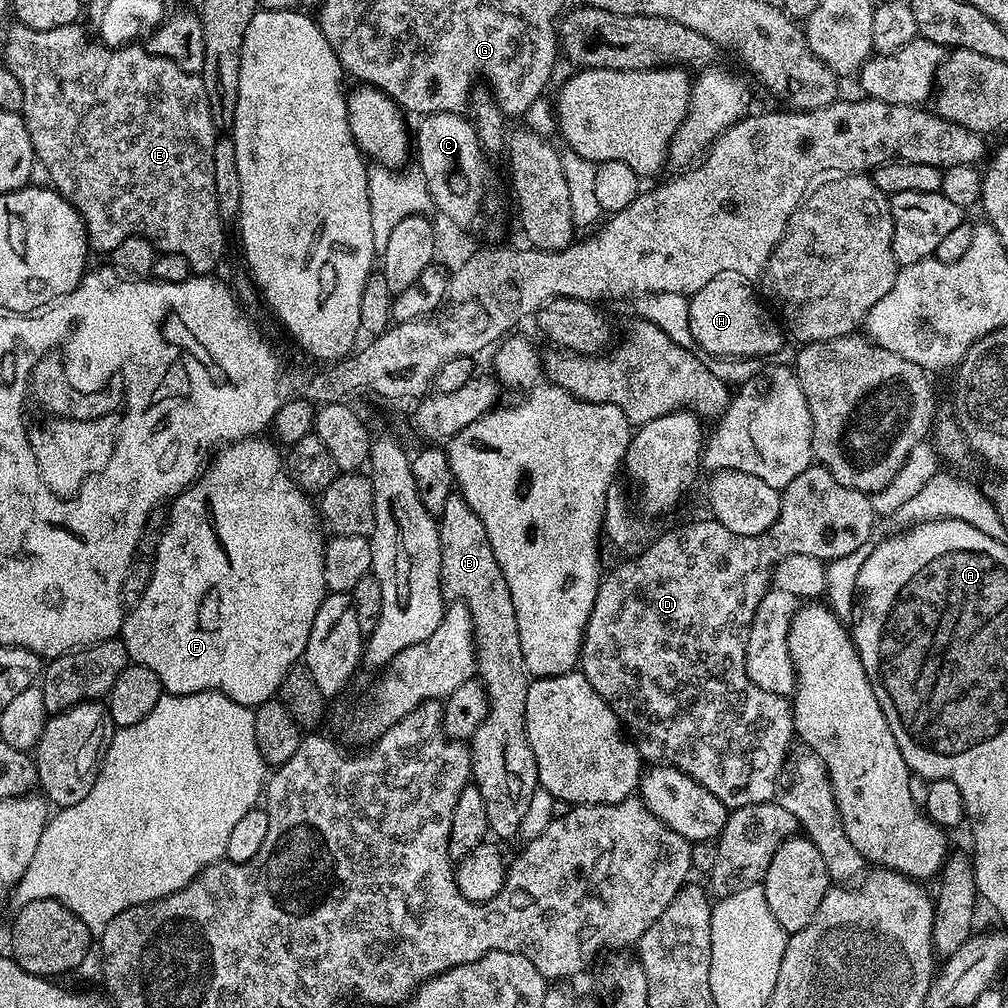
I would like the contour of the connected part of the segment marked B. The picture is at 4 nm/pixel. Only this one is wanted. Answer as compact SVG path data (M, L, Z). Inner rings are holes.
M453 494L450 498L446 498L446 506L438 514L438 523L441 542L441 590L449 601L465 604L470 610L472 632L476 635L476 671L488 695L488 713L486 718L482 718L482 726L478 726L478 730L474 730L470 741L472 749L472 780L474 781L474 787L482 794L482 802L486 802L486 818L488 819L491 835L493 837L515 836L516 838L521 835L520 827L523 824L523 818L526 817L528 808L531 806L532 795L538 789L538 766L534 758L534 750L530 750L530 742L526 734L526 694L528 693L530 677L522 658L522 642L518 642L518 618L514 614L514 598L510 598L510 586L506 586L506 574L502 574L502 566L498 566L498 558L494 558L494 550L490 546L490 538L486 534L486 526L482 522L482 518L478 518L478 514L474 514L474 510L470 510L470 506L464 501L463 496Z

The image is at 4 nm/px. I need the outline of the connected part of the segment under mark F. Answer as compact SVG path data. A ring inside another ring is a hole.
M257 434L248 436L245 440L233 440L232 443L223 445L215 453L216 461L209 468L207 465L203 469L196 483L184 489L171 501L172 509L166 512L164 533L152 560L150 586L146 586L146 594L142 594L139 602L131 605L130 611L125 615L122 639L128 651L129 661L146 666L146 670L154 670L154 674L158 674L161 689L169 696L221 692L223 696L228 696L234 702L250 709L273 699L279 693L286 674L291 672L293 666L303 657L307 639L310 638L311 624L328 592L324 573L326 532L322 527L322 517L313 497L292 481L285 457L279 452L281 449L271 439L268 441L263 440L264 438L263 435Z

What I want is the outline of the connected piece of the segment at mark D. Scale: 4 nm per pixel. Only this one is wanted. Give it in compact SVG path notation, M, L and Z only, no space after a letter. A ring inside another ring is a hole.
M813 466L802 470L794 482L787 484L780 492L780 513L770 526L768 532L760 536L735 536L726 526L719 524L715 518L696 520L693 524L684 524L673 532L666 532L658 537L641 556L620 564L612 573L605 575L600 582L600 589L594 598L594 606L590 610L590 618L586 622L584 641L580 647L579 671L584 673L584 679L598 690L598 694L609 708L614 710L617 721L634 737L635 751L639 752L645 761L653 765L666 764L673 768L680 768L694 782L706 786L714 798L721 800L728 809L742 806L758 806L767 800L775 801L778 796L778 785L781 783L780 771L785 771L786 761L789 759L788 747L794 744L796 727L792 721L792 706L785 697L770 694L770 690L762 690L762 686L754 686L746 674L746 642L748 631L754 618L754 610L758 610L758 602L768 593L772 584L772 570L776 567L780 557L790 554L810 554L814 558L831 562L842 558L846 554L861 551L864 543L872 536L872 527L878 523L876 508L872 504L872 496L867 492L859 492L850 486L842 486L828 468Z

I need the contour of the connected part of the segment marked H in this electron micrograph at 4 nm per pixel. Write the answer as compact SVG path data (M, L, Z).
M736 269L716 274L689 299L691 339L714 358L753 359L776 356L785 347L785 331L761 299L756 300L751 281Z

